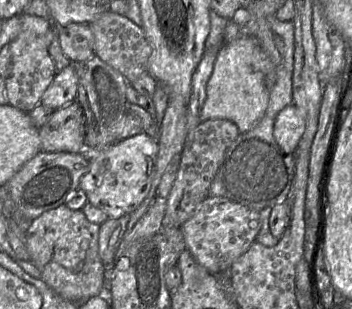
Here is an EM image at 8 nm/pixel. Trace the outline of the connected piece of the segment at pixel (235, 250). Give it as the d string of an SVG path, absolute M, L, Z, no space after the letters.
M208 196L201 202L194 214L182 225L182 232L186 243L195 261L214 275L224 275L229 272L234 261L244 254L255 242L261 229L260 212L249 209L225 197Z

